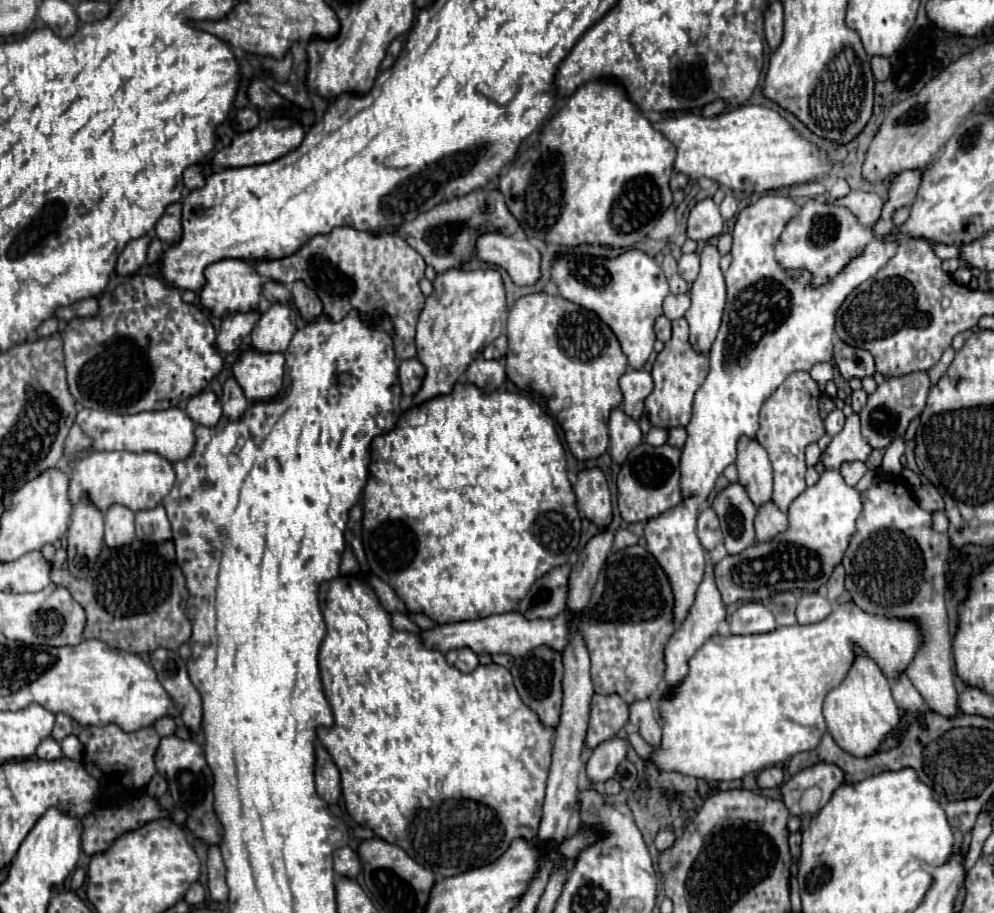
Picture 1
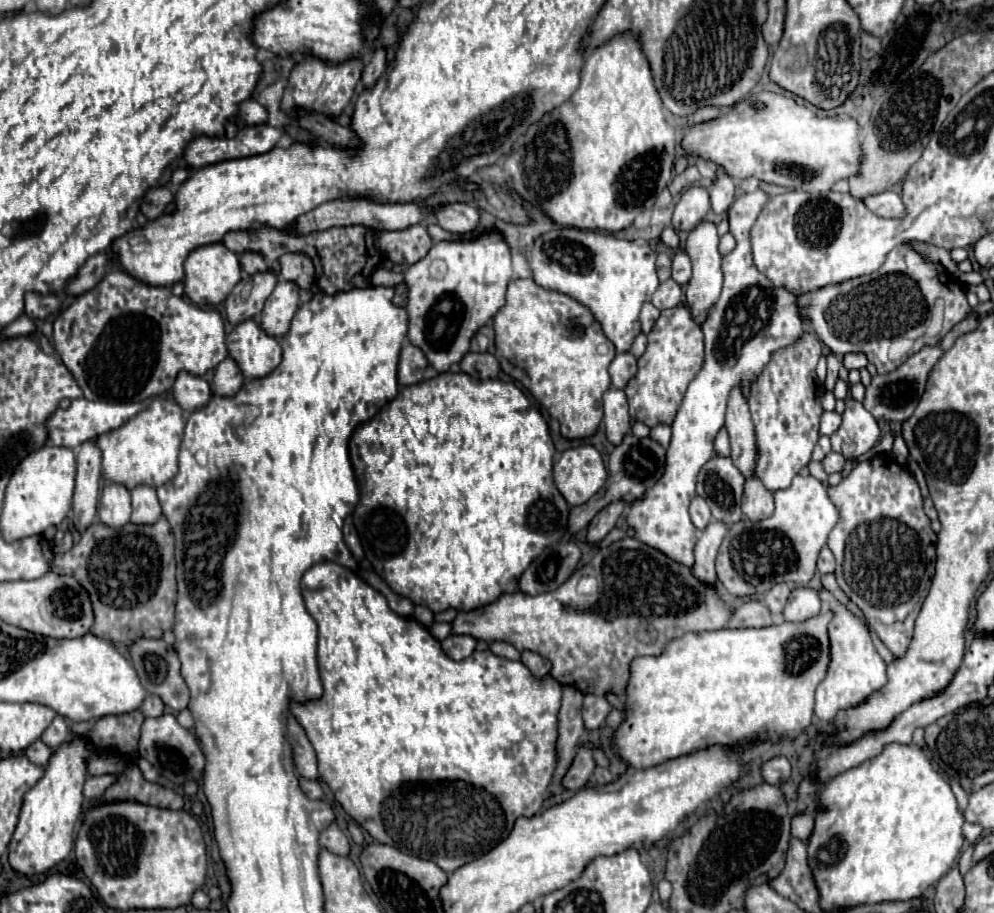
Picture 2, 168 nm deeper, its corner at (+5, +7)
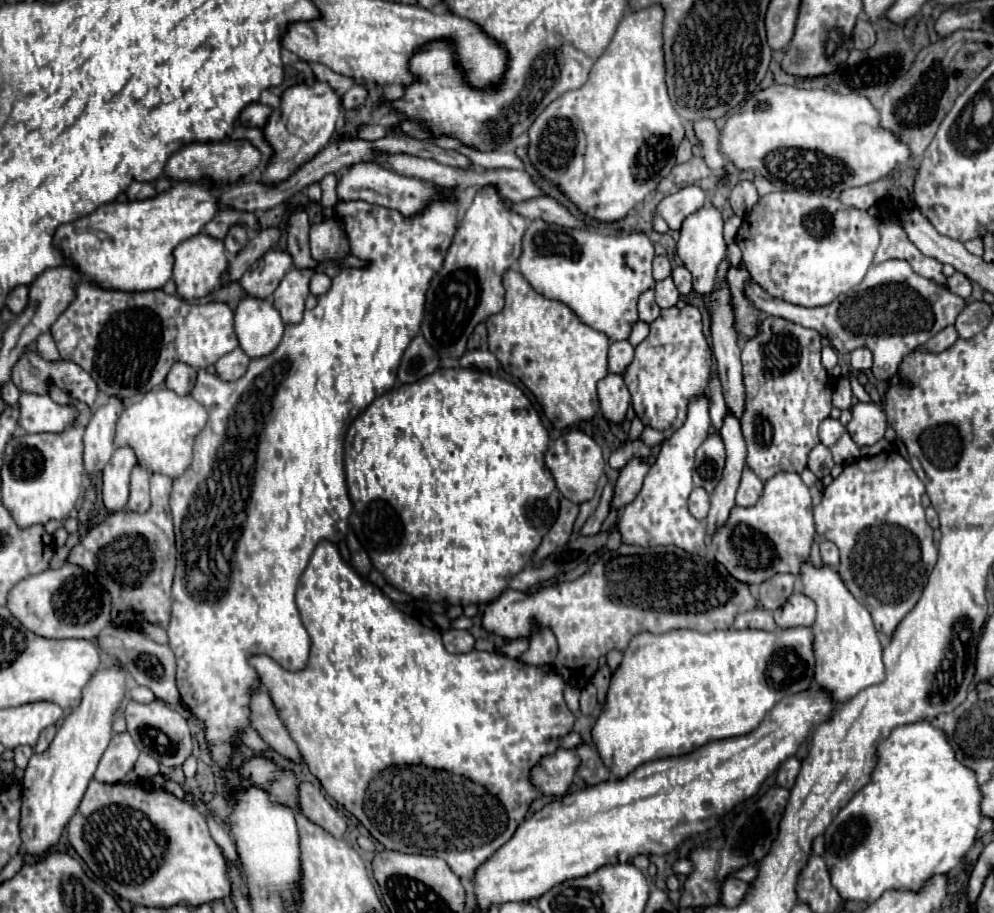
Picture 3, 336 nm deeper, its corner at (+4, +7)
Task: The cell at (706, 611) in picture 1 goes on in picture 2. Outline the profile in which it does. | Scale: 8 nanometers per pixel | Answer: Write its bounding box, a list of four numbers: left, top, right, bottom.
[693,522,727,584]

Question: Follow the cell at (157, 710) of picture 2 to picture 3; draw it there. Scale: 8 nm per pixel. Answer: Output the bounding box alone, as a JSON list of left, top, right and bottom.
[130,686,156,704]

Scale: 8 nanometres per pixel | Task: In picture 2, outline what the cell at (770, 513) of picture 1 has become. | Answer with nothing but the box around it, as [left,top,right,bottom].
[743,478,775,520]

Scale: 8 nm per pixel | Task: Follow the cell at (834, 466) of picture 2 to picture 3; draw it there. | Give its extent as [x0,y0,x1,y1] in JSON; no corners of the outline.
[808,444,834,478]

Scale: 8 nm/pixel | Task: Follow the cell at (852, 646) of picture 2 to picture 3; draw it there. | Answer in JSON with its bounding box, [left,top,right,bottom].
[800,560,884,702]

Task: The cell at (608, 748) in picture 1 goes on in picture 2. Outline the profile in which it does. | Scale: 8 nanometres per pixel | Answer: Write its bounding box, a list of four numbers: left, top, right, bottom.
[563,746,597,790]

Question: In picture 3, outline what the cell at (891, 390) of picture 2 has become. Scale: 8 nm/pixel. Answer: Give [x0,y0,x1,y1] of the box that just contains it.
[922,326,958,352]

